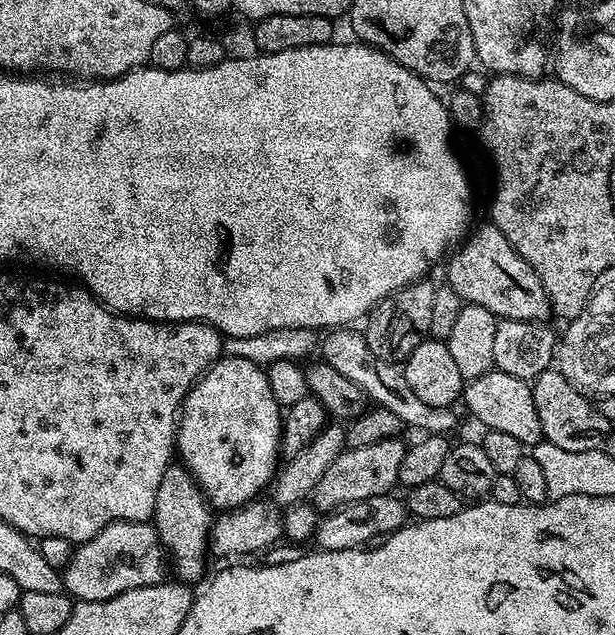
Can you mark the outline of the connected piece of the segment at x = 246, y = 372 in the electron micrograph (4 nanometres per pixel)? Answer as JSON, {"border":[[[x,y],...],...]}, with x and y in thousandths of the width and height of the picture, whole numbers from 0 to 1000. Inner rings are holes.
{"border":[[[380,559],[361,562],[337,580],[333,589],[320,598],[315,609],[307,614],[301,627],[299,638],[294,639],[294,650],[288,663],[288,694],[285,699],[286,715],[291,718],[293,728],[311,743],[314,754],[327,765],[327,775],[333,778],[333,784],[346,802],[371,802],[374,798],[393,798],[398,792],[407,792],[410,786],[420,784],[426,778],[424,772],[436,769],[442,762],[452,740],[450,717],[459,715],[457,707],[457,668],[460,665],[460,644],[447,631],[447,625],[441,619],[441,606],[431,592],[431,580],[415,575],[408,569],[395,569]]]}

